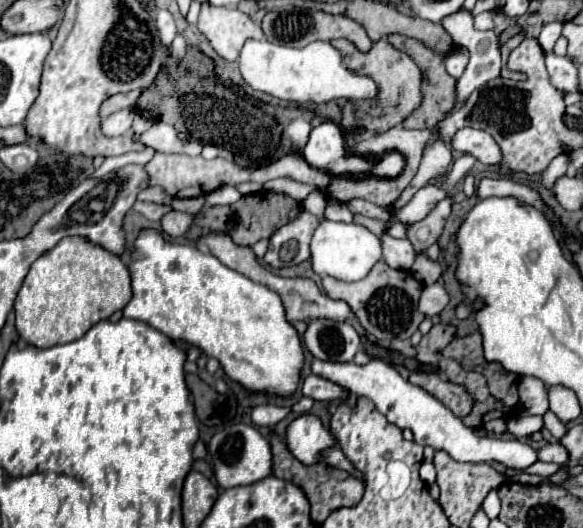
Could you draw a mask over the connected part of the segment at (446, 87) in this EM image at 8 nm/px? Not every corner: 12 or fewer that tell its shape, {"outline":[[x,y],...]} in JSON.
{"outline":[[390,35],[422,71],[422,105],[406,127],[432,127],[456,105],[444,57],[416,39]]}

